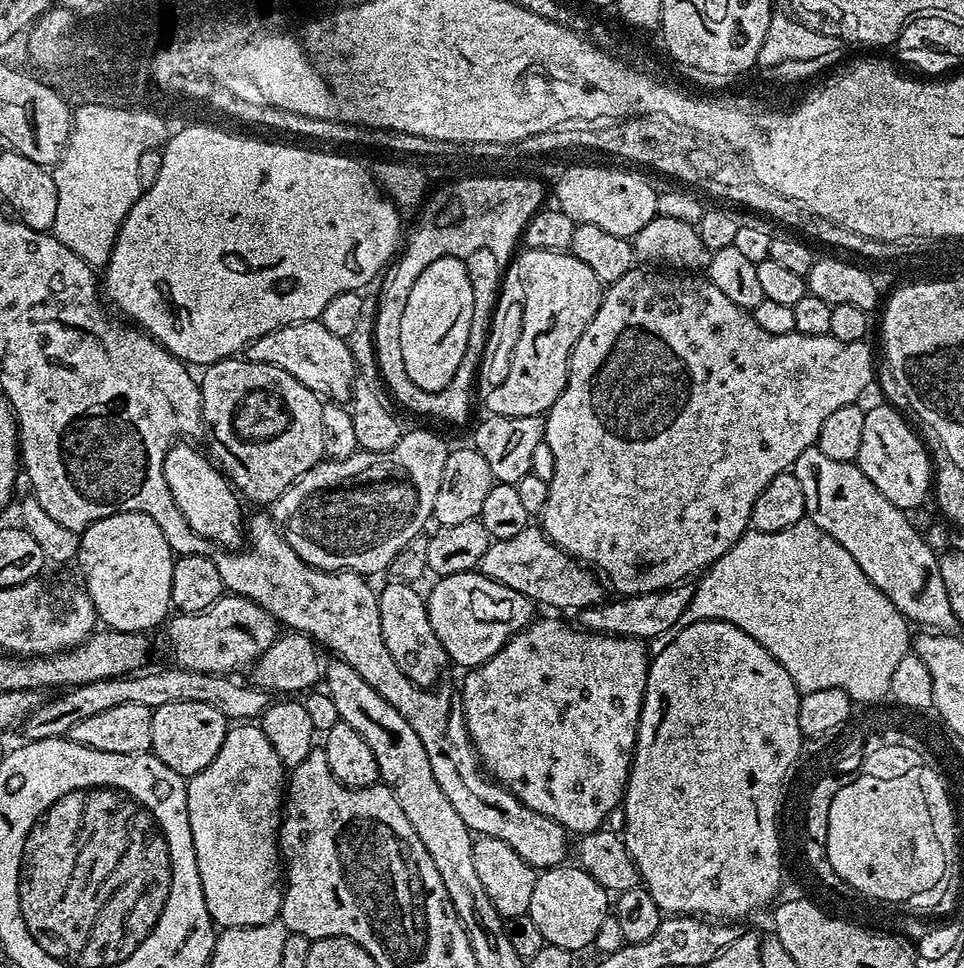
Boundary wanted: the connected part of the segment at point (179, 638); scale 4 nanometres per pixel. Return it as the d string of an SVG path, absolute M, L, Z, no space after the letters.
M231 594L220 596L214 606L201 612L173 615L167 621L167 628L168 644L176 659L173 661L191 672L232 674L235 668L247 669L278 638L278 621L267 608L245 596Z

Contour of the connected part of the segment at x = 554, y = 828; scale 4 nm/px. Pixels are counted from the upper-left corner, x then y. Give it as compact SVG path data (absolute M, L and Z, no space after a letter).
M480 775L474 786L444 784L444 793L446 798L450 798L454 810L458 810L458 818L466 822L469 832L477 837L489 836L506 842L506 846L516 851L531 868L558 868L567 861L564 859L570 856L570 836L565 828L558 822L527 808L514 793L497 784L495 780L485 779Z

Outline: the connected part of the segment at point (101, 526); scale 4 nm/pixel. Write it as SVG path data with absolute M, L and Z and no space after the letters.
M119 512L110 518L102 518L84 529L80 537L78 565L84 575L82 587L88 592L99 623L113 632L147 633L148 628L156 628L160 623L161 627L165 623L172 608L170 578L173 563L172 547L166 542L162 530L158 530L158 522L141 512Z

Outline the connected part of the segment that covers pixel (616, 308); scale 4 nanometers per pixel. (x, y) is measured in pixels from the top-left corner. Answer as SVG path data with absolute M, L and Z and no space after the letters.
M640 266L633 267L631 272L627 272L622 278L618 278L618 282L607 285L606 291L600 297L600 305L590 322L590 326L586 326L582 338L578 338L578 342L572 351L572 357L568 360L568 381L566 386L562 390L560 397L554 402L554 406L548 409L546 419L544 420L544 443L550 446L550 450L554 450L555 466L554 478L548 481L548 502L542 513L542 527L548 533L549 538L554 543L560 545L565 552L579 558L581 561L587 562L589 565L595 566L601 573L604 571L608 575L609 582L612 583L613 590L616 591L613 593L619 594L624 598L637 596L643 592L663 592L664 589L671 588L674 584L692 578L688 576L694 575L695 572L698 572L697 574L703 573L711 568L716 560L726 555L741 536L749 530L754 502L758 498L758 494L762 494L762 490L766 490L770 478L789 471L792 464L798 458L798 454L802 454L802 450L815 445L818 438L818 430L822 430L822 422L826 422L827 416L834 414L834 410L838 410L838 406L857 403L861 399L859 396L867 390L868 383L871 380L873 383L874 380L872 348L864 340L859 340L858 342L838 342L833 336L807 336L797 331L790 334L766 334L766 330L762 330L762 326L758 326L758 322L754 322L751 314L745 311L745 309L734 306L734 302L730 302L730 298L726 298L726 294L722 294L722 290L718 290L718 286L711 284L707 278L701 278L696 274L667 276L664 272L643 272L642 269L644 268Z

